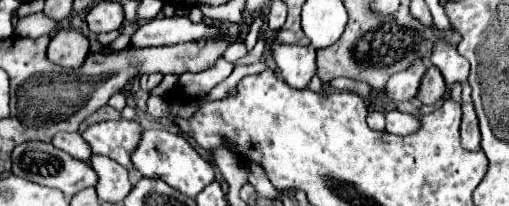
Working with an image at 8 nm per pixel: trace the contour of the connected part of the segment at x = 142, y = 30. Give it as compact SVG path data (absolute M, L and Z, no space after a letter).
M154 17L136 29L128 47L174 45L174 43L200 41L218 35L220 35L218 29L206 27L204 23L196 25L188 17Z

